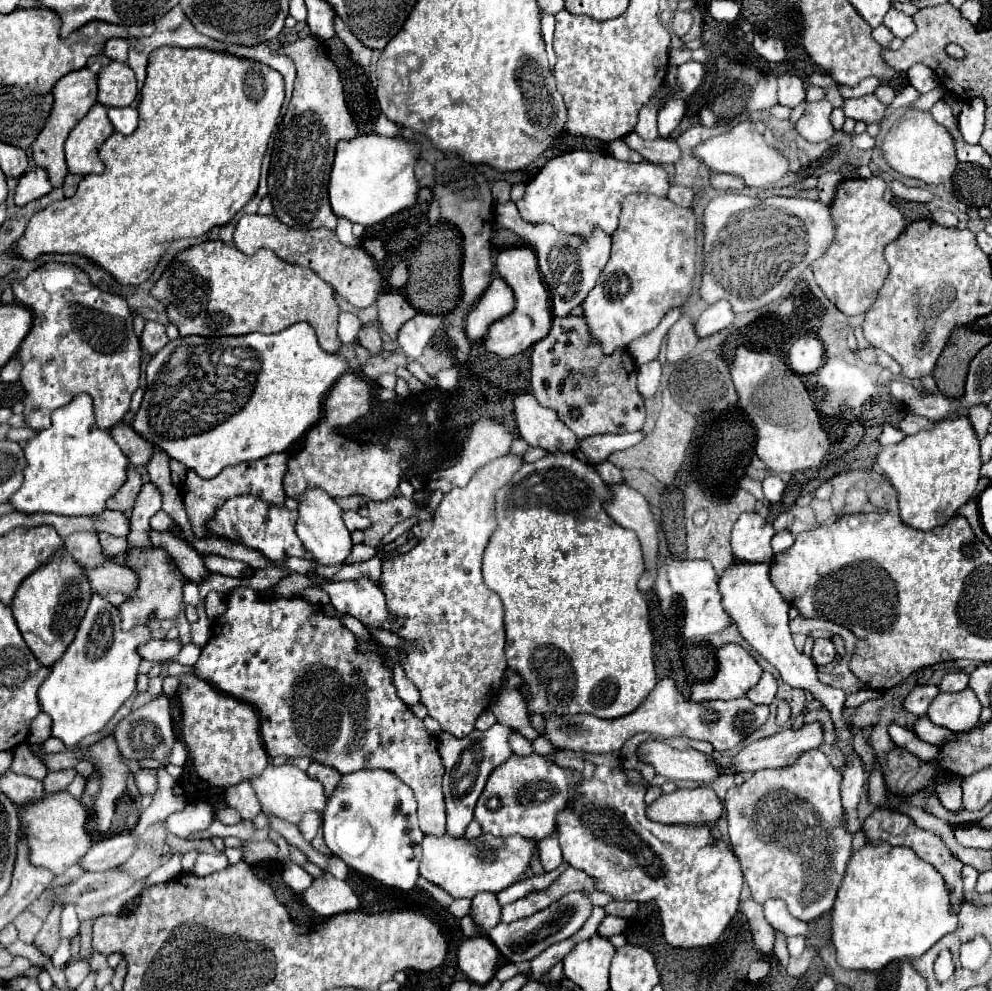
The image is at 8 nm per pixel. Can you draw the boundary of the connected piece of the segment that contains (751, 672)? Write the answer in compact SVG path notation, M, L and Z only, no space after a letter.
M727 643L719 647L717 661L719 667L715 677L691 687L693 701L703 703L711 699L739 699L761 679L761 665L741 645Z

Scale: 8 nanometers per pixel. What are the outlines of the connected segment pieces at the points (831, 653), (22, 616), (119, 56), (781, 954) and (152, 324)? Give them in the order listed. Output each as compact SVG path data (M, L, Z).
M815 639L813 645L813 661L817 665L827 665L835 659L835 647L831 643L831 639Z
M59 553L55 559L41 565L41 569L31 573L21 583L21 587L15 593L11 611L25 643L29 645L29 649L41 665L53 667L65 653L87 611L89 599L89 581L69 553Z
M111 39L105 45L105 55L113 61L125 63L127 61L127 53L129 53L129 41L127 39Z
M777 933L777 943L775 943L775 953L773 953L773 959L777 961L777 965L781 969L787 969L787 963L789 963L789 953L787 953L787 945L785 945L785 937L781 933Z
M147 321L145 329L141 333L141 347L149 353L155 355L161 347L165 347L169 343L169 337L165 333L165 325L157 323L157 321Z

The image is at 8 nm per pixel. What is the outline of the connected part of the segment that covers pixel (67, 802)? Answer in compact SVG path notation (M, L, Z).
M67 791L53 793L47 797L41 797L37 801L29 801L25 807L19 807L19 823L21 823L21 833L19 837L25 839L29 847L29 857L33 865L45 867L53 871L55 875L65 873L71 865L75 865L91 847L93 839L85 829L89 815L81 801L71 797Z

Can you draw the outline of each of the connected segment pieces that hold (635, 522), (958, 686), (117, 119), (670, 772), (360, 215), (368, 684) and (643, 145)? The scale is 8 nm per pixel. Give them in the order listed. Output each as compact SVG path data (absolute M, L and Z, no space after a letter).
M611 485L615 499L605 505L607 513L615 523L619 523L625 529L631 529L639 535L643 557L645 557L645 575L639 581L639 589L643 593L649 593L655 585L657 577L657 557L659 557L659 527L651 513L651 505L647 499L631 489L629 485Z
M955 671L955 673L947 673L937 687L941 691L961 691L967 687L967 683L969 683L969 675L963 671Z
M109 107L109 119L115 131L123 135L131 135L137 129L137 109L135 107Z
M647 739L637 749L637 757L653 765L657 775L663 775L671 781L711 781L719 777L719 765L709 755L703 755L695 749L673 749L671 745L659 739Z
M371 133L351 141L339 141L329 179L329 201L333 213L349 219L351 223L369 227L413 207L419 191L415 179L417 157L419 145L401 137L381 137Z
M235 587L229 597L227 597L227 611L225 615L221 615L215 623L213 623L213 631L211 631L211 639L207 641L207 645L203 647L203 653L197 661L197 665L193 667L195 669L195 675L203 681L207 681L209 685L213 685L217 691L223 691L235 699L241 699L241 701L247 701L251 703L259 715L261 715L261 737L263 737L263 743L265 743L265 749L267 749L267 755L269 757L277 757L277 755L283 755L283 757L309 757L317 763L323 763L327 767L333 767L337 769L341 775L347 775L347 773L353 773L353 771L361 771L361 769L385 769L385 771L391 771L393 775L397 775L405 785L409 785L415 793L415 799L417 799L417 815L419 815L419 825L421 825L421 831L425 835L445 835L445 795L443 795L443 789L441 789L441 781L443 781L443 765L441 765L441 755L439 755L439 749L437 749L437 739L433 735L427 733L425 725L421 719L417 719L409 707L397 697L395 693L395 687L391 683L391 673L389 669L383 665L381 657L379 655L361 655L357 649L355 649L355 635L341 625L339 617L337 615L327 615L325 609L321 605L311 605L303 599L259 599L257 591L251 589L251 587Z
M629 133L623 137L623 141L629 145L629 149L641 153L647 161L651 163L657 163L657 165L671 165L675 161L679 161L679 147L673 139L655 139L655 141L645 141L641 139L637 133Z

